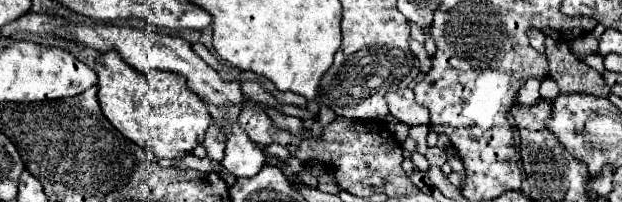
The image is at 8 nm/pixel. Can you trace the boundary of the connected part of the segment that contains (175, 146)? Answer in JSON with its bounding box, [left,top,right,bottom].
[97,50,213,158]

